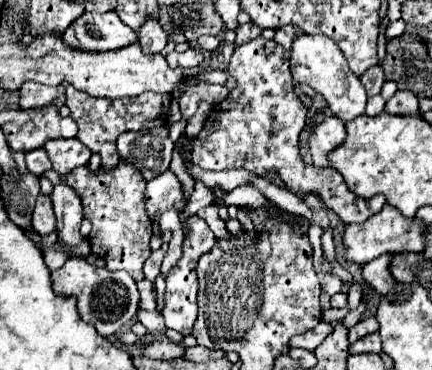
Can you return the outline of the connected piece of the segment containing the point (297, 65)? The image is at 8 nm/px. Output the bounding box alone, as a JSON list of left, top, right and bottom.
[291,35,367,121]

